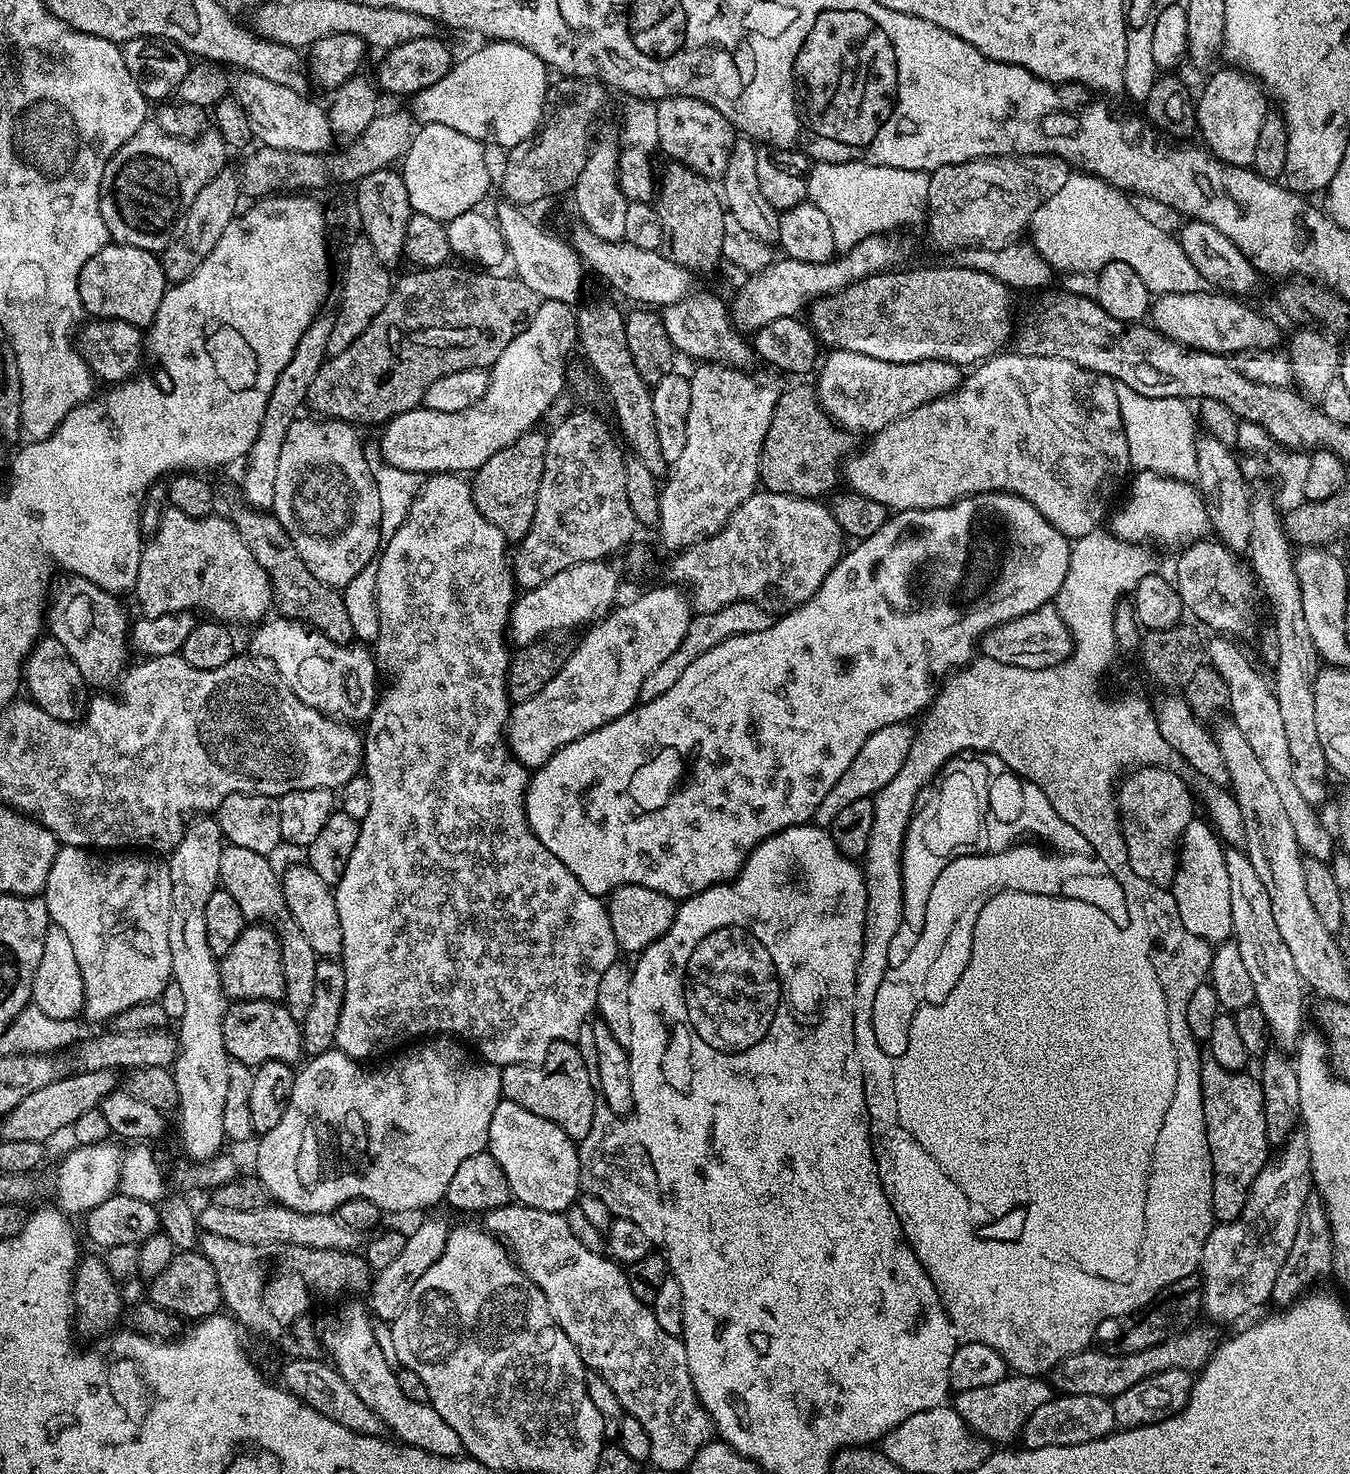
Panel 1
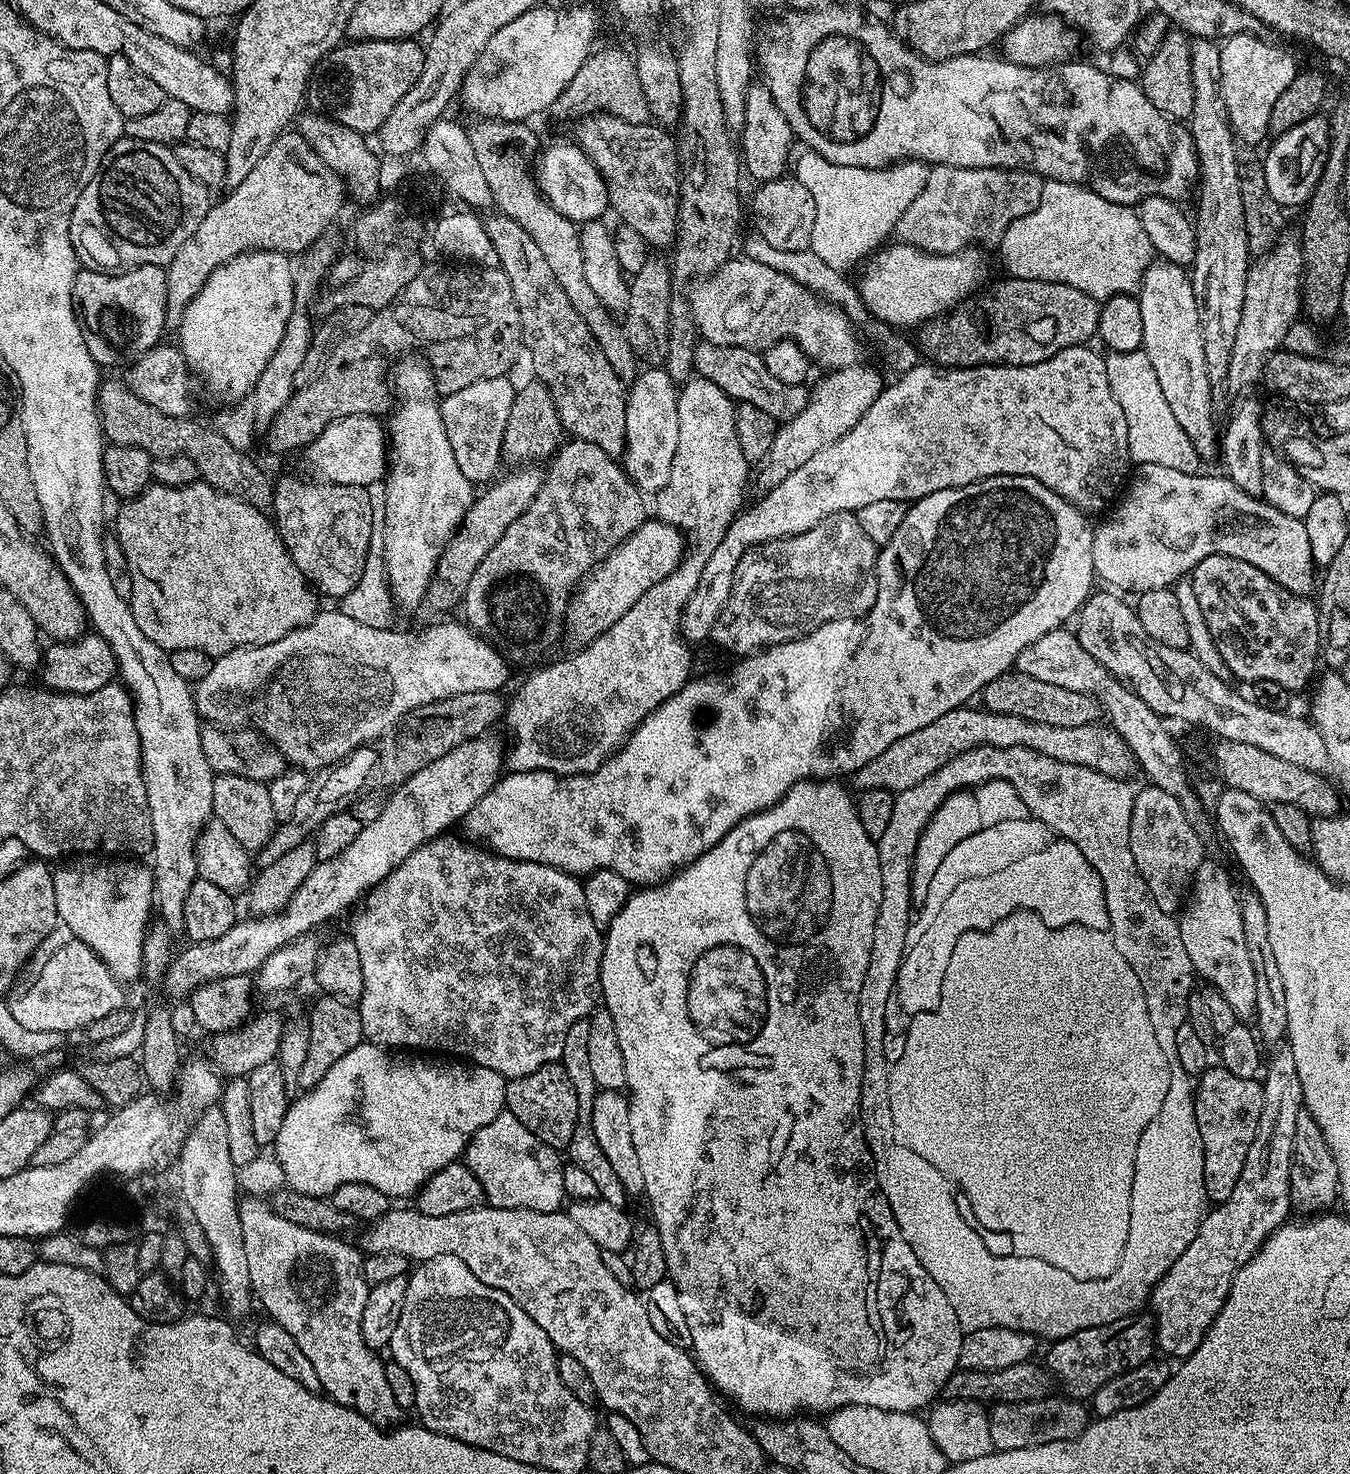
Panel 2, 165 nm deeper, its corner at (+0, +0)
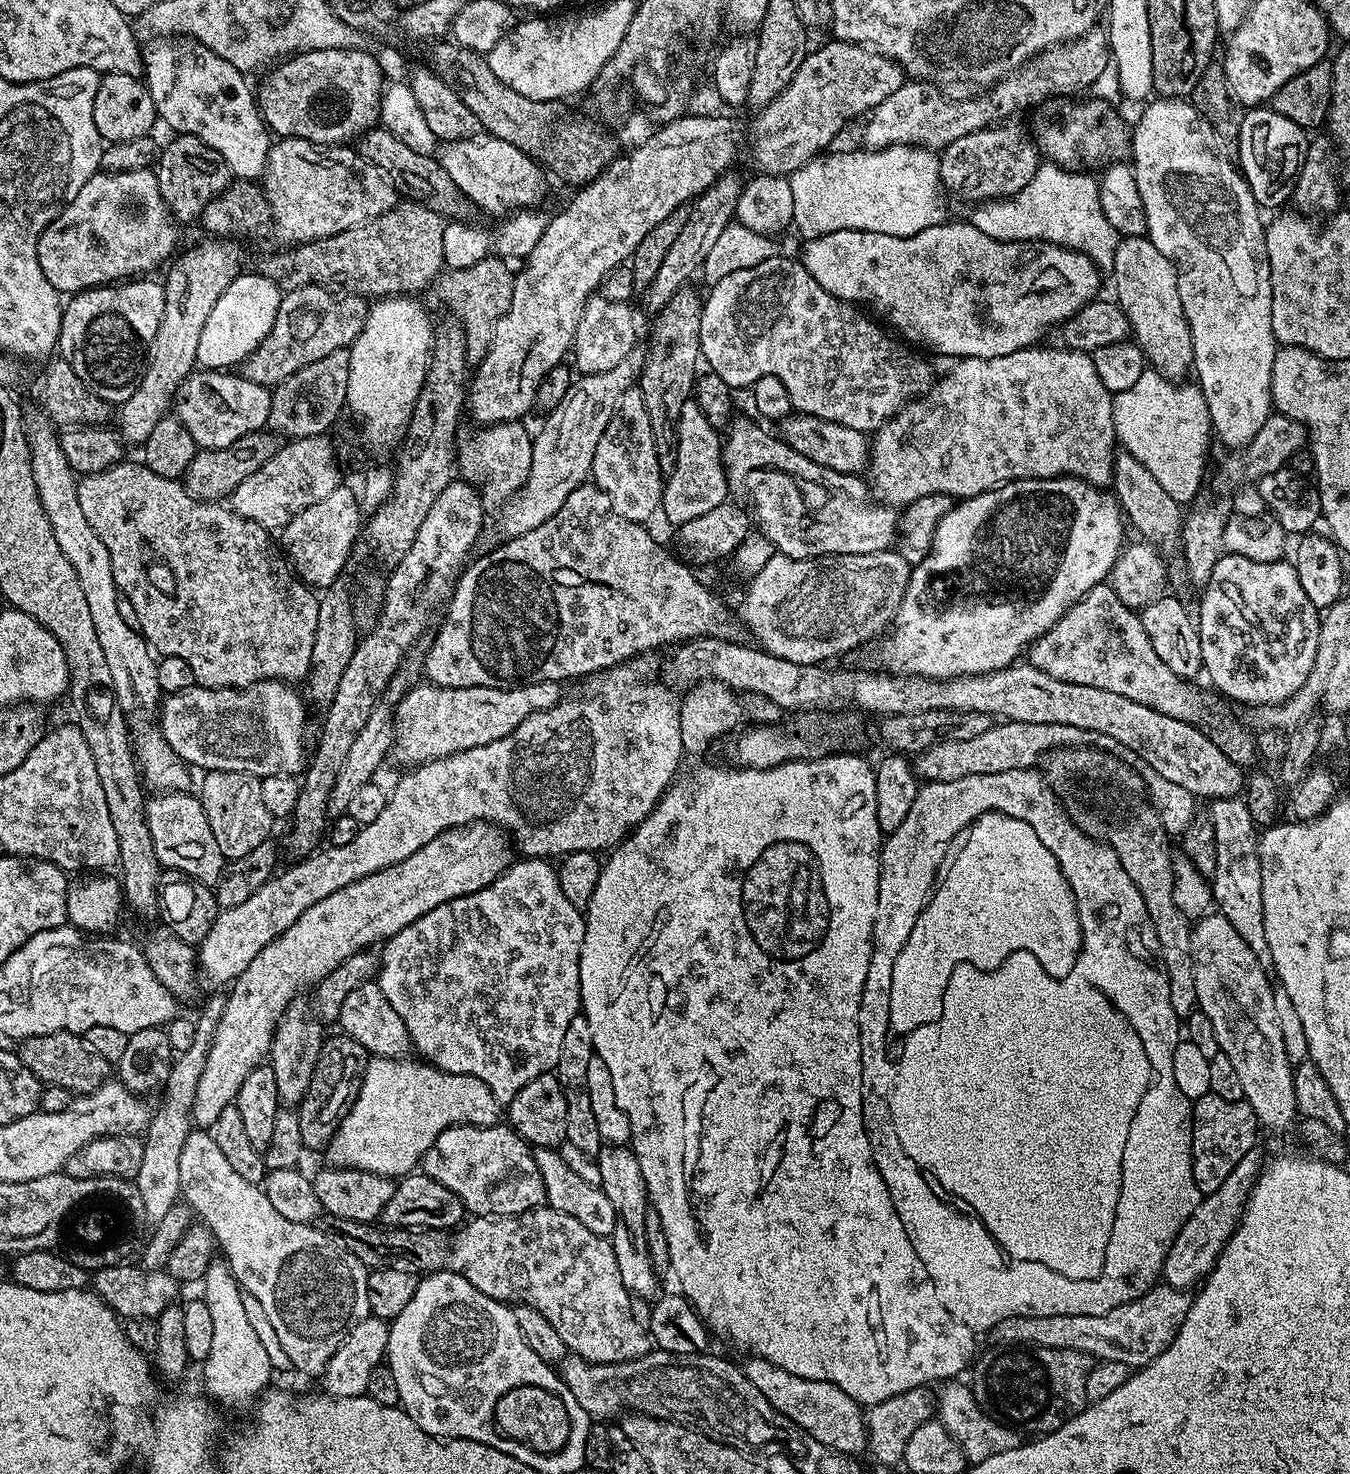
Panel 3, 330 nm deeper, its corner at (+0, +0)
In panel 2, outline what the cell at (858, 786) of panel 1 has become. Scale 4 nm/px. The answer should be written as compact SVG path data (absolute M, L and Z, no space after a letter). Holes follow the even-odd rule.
M965 706L950 710L950 714L942 714L942 718L934 718L930 726L922 726L922 730L914 730L914 734L906 734L906 738L898 738L894 746L882 750L878 758L866 762L851 777L853 789L886 790L898 793L910 790L910 786L918 786L930 774L934 774L954 756L971 748L1029 748L1046 758L1054 758L1058 762L1077 764L1093 768L1115 780L1128 780L1131 772L1137 771L1137 763L1130 746L1111 726L1097 722L1086 726L1050 726L1023 720L1021 716L1007 716L981 710L979 707Z

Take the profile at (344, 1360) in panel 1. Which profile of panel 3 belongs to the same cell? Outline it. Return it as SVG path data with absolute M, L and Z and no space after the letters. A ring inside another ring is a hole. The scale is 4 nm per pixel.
M189 1131L178 1158L178 1178L180 1179L180 1195L183 1203L187 1204L202 1223L212 1231L213 1241L219 1246L219 1249L221 1246L224 1250L223 1259L234 1274L234 1278L240 1283L241 1289L245 1293L253 1295L265 1310L267 1318L270 1318L270 1323L274 1326L275 1333L278 1334L278 1339L282 1342L282 1350L286 1350L286 1358L290 1358L292 1368L295 1371L305 1372L308 1376L319 1377L323 1373L324 1367L330 1362L332 1355L338 1350L338 1346L344 1343L344 1335L348 1333L348 1329L357 1320L364 1320L370 1315L368 1310L369 1269L365 1268L364 1263L356 1257L355 1251L347 1243L337 1239L335 1235L333 1235L334 1237L327 1236L322 1229L316 1228L317 1226L312 1224L299 1224L298 1222L290 1222L290 1218L282 1218L282 1214L278 1214L278 1210L274 1210L274 1206L270 1206L270 1199L267 1198L260 1184L251 1184L246 1182L246 1178L242 1178L240 1174L234 1174L230 1162L226 1162L226 1158L223 1157L218 1142L214 1142L211 1131Z

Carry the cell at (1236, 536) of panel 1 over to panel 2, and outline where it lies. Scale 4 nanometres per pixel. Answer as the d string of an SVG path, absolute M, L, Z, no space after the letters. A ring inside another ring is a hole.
M1157 259L1148 265L1139 281L1138 299L1142 312L1142 351L1150 358L1150 366L1154 366L1154 374L1158 378L1158 386L1162 386L1162 394L1178 426L1186 430L1186 438L1194 446L1201 461L1215 461L1218 456L1218 424L1217 413L1213 411L1211 402L1211 384L1206 374L1205 351L1202 350L1201 327L1198 324L1197 303L1194 302L1194 289L1191 286L1191 275L1181 265L1171 264L1165 259Z

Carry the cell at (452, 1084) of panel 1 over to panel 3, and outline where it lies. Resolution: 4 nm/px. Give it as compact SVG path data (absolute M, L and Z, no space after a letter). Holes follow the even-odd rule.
M372 1056L369 1059L364 1071L364 1081L358 1090L352 1109L344 1115L335 1134L328 1142L326 1155L328 1155L329 1165L338 1168L357 1168L383 1176L403 1178L415 1169L412 1168L415 1164L417 1167L423 1161L424 1155L430 1150L430 1146L434 1146L442 1130L459 1124L477 1124L486 1128L489 1124L501 1123L500 1100L494 1098L490 1086L486 1086L482 1078L474 1078L470 1074L444 1072L433 1064L412 1059L385 1056Z

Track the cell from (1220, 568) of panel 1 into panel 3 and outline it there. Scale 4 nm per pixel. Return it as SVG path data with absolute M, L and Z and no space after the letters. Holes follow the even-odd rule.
M1221 554L1218 562L1214 566L1214 574L1210 574L1210 582L1206 582L1202 586L1201 592L1204 593L1200 596L1198 627L1200 630L1200 645L1202 646L1202 662L1204 663L1203 671L1206 673L1206 676L1208 672L1209 678L1212 679L1213 686L1211 685L1211 687L1215 689L1221 697L1223 697L1222 695L1229 696L1230 699L1237 700L1240 704L1252 704L1251 706L1285 704L1291 696L1298 694L1298 690L1302 690L1306 678L1310 678L1310 670L1314 666L1316 655L1318 654L1322 612L1321 609L1314 606L1314 602L1310 602L1310 598L1306 598L1306 590L1302 590L1302 582L1298 582L1295 563L1288 561L1287 564L1286 561L1287 559L1281 558L1274 562L1260 562L1255 561L1254 558L1242 558L1241 556L1233 556L1231 554Z

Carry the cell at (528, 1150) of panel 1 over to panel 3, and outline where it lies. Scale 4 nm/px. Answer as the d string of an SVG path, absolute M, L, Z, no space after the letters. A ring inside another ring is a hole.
M507 1123L489 1124L483 1128L477 1124L459 1124L453 1128L442 1130L424 1155L422 1161L423 1175L434 1178L446 1186L446 1190L454 1190L464 1204L465 1213L478 1216L517 1216L523 1212L541 1207L545 1203L542 1174L538 1174L538 1162L532 1157L533 1149L527 1140L511 1128Z

